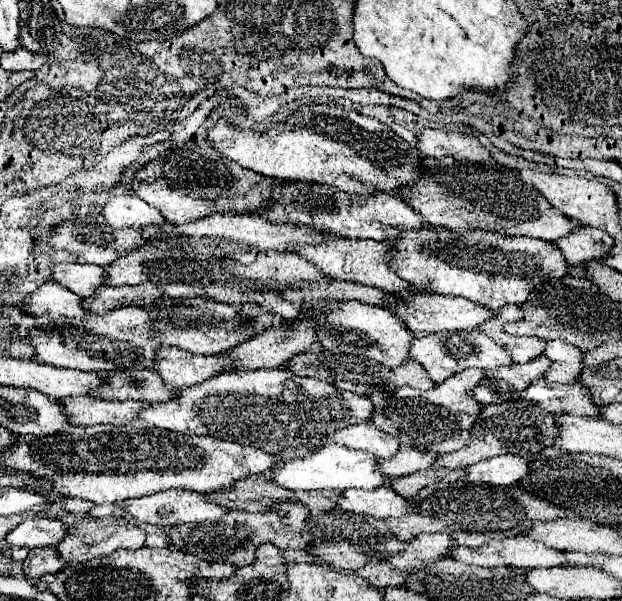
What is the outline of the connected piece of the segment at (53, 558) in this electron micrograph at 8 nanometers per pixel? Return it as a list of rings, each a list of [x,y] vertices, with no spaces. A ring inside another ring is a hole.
[[[53,547],[33,549],[33,553],[23,561],[25,573],[29,579],[47,579],[67,567],[67,563],[59,557],[59,551]]]

